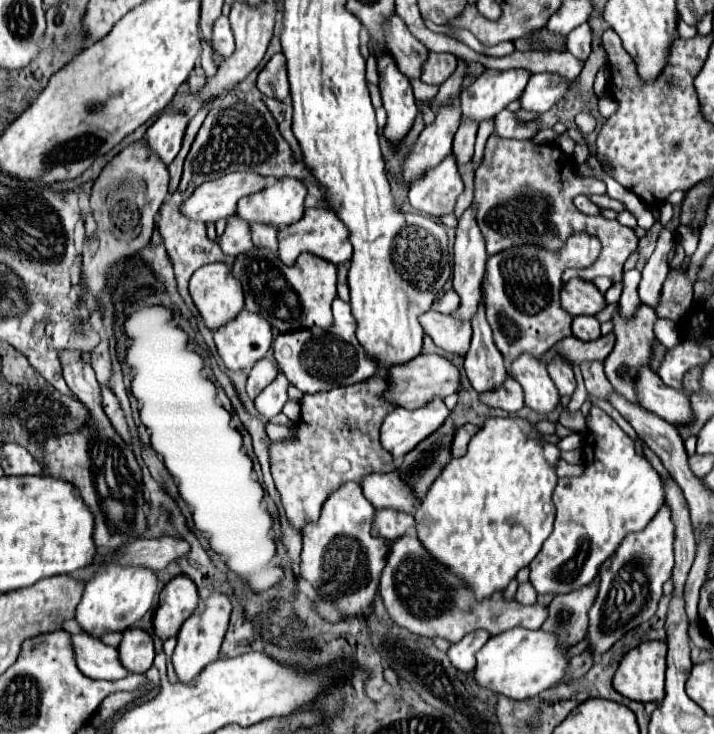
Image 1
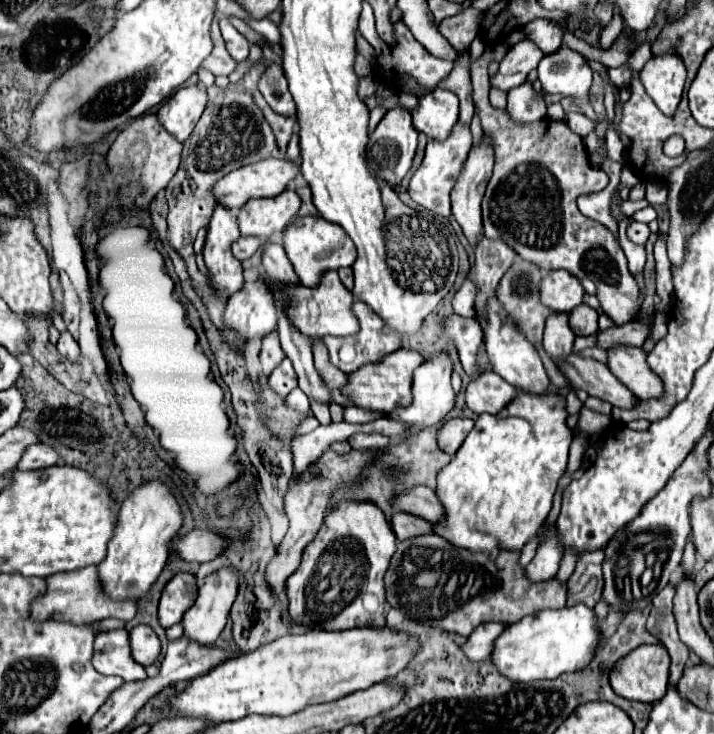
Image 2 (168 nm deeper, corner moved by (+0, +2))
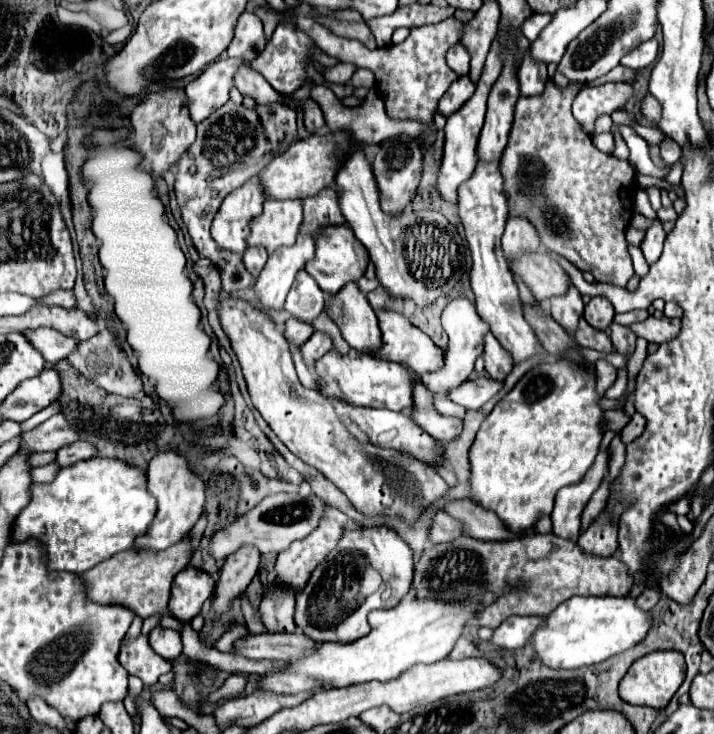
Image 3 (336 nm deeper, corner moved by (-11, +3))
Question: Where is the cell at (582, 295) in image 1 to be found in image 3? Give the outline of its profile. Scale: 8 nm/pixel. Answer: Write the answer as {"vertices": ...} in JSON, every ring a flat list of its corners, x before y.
{"vertices":[[545,250,531,252,531,256,515,260,515,264,509,264,509,268,529,286,535,300,539,302,567,292,569,286,567,272]]}

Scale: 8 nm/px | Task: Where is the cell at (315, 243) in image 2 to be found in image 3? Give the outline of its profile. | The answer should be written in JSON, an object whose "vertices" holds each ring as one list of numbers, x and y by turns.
{"vertices":[[327,226,327,228,321,230,321,234,317,238,317,254,311,262,305,264,305,270,317,282,317,286,323,292,335,294,335,292,339,292,339,288,343,288,343,284,357,282,365,274,367,262,369,262,369,252,355,238,351,228,347,228,347,226]]}

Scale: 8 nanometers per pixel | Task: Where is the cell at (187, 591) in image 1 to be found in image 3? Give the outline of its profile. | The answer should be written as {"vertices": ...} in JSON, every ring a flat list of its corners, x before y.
{"vertices":[[193,566,181,570,171,586,171,612,179,620,191,620,201,612,201,606,207,598,211,598,215,588,215,580]]}

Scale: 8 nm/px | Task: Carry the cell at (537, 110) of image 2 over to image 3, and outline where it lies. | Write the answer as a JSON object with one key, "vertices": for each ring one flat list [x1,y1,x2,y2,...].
{"vertices":[[527,48,523,62,519,66,519,84,521,84,521,96,535,96,541,94,547,80,547,66,535,64,531,60,531,50]]}

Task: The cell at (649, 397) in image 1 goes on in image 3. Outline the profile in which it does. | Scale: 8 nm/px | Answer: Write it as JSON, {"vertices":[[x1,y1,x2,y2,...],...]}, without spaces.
{"vertices":[[611,322,611,340,613,340,613,346,617,352,621,354,633,354,635,350,635,334,631,332,629,326,621,326,617,322]]}

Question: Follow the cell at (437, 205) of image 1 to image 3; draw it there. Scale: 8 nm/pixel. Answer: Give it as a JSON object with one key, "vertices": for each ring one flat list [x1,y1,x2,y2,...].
{"vertices":[[493,42,491,52,487,56,485,68,481,72,481,78,477,80,477,90,471,96,471,100,459,110,455,112,455,116,447,118,447,126,445,126,445,154,443,154,443,164,441,164,441,172,439,172,439,180,437,180,437,192,441,194,441,198,457,204,457,188,473,174,475,166,477,166,477,140,479,140,479,132,483,128,483,120,485,120,485,104,487,104,487,96,489,90,493,86,493,82,497,80,499,72,501,72,501,48,499,42]]}

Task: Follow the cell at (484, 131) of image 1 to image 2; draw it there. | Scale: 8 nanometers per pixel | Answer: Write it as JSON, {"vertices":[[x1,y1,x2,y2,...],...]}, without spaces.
{"vertices":[[491,88,489,93,489,100,493,107,505,109,507,105,507,93]]}

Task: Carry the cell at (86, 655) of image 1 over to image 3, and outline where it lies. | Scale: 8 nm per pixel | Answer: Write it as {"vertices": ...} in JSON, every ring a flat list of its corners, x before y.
{"vertices":[[139,636,127,642,119,652,119,664,133,676,139,676,145,686,153,686,161,674,169,672,171,666,165,658,153,652,147,636]]}

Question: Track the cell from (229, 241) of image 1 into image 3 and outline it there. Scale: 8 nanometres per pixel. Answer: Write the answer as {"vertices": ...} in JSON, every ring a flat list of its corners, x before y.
{"vertices":[[247,248,247,252,243,254,243,264,253,278,259,276,265,262,267,262,267,250,265,248]]}

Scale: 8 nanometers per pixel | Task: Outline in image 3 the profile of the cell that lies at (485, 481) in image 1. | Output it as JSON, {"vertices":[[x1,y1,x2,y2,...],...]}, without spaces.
{"vertices":[[555,360,555,362,545,362,545,364,537,364,533,366,515,386,513,390,501,400,497,402,497,406,491,410,491,414,483,420,477,438,469,450,469,460,471,460,471,494,473,494,473,502,481,504,489,510,493,510,501,522,511,530,511,532,529,532,533,530,539,514,551,514,553,510,553,502,555,502,555,494,563,488,563,486,571,486,577,484,579,480,583,480,585,472,591,468,591,464,595,462,595,456,599,452,601,446,601,438,603,438,603,410,599,408,599,400,603,396,597,394,597,378,595,378,595,368,591,366,591,372,583,372,583,368,575,368,575,364,571,364,571,360]]}

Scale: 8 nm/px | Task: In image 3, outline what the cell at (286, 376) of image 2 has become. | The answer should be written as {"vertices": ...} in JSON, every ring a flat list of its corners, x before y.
{"vertices":[[315,332,315,334,301,346,301,354,303,354,305,364,307,364,309,368,313,368,315,360,317,360,319,356,323,356,327,350,331,350,331,346,333,346,333,340,331,340,329,334,325,334,325,332]]}

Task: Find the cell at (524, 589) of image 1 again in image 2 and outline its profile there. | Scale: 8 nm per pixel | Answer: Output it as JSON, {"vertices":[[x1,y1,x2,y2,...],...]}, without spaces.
{"vertices":[[556,529,546,531,546,541,538,547,536,557,526,567,526,579,532,583,542,583,546,579,552,579,558,573,558,565,562,559,560,543,556,541]]}

